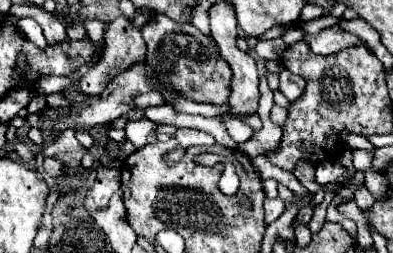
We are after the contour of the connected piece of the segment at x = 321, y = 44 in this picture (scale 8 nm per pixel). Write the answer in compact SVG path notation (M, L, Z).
M339 25L323 29L321 33L317 33L317 37L305 35L305 41L313 49L313 53L319 53L319 55L331 55L331 53L339 53L349 47L363 47L365 45L365 41L361 41L357 35L353 35L349 31L343 31Z

